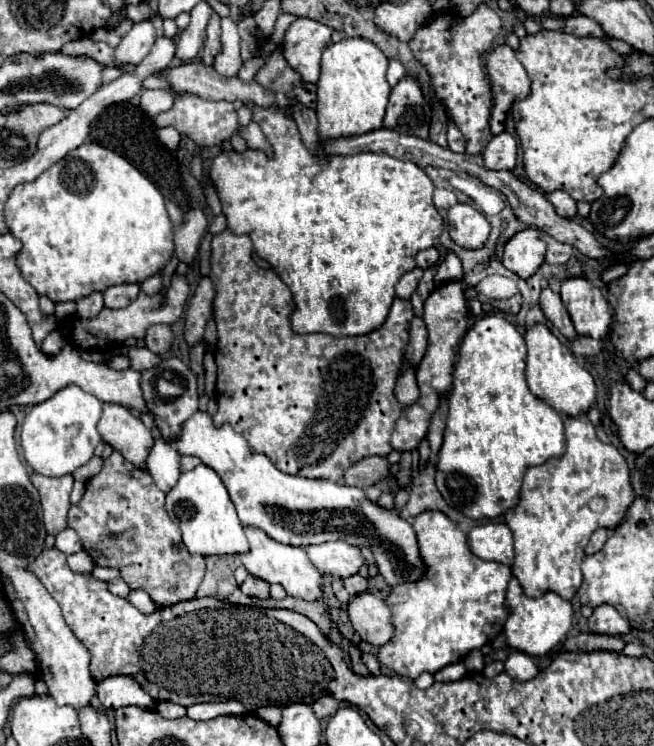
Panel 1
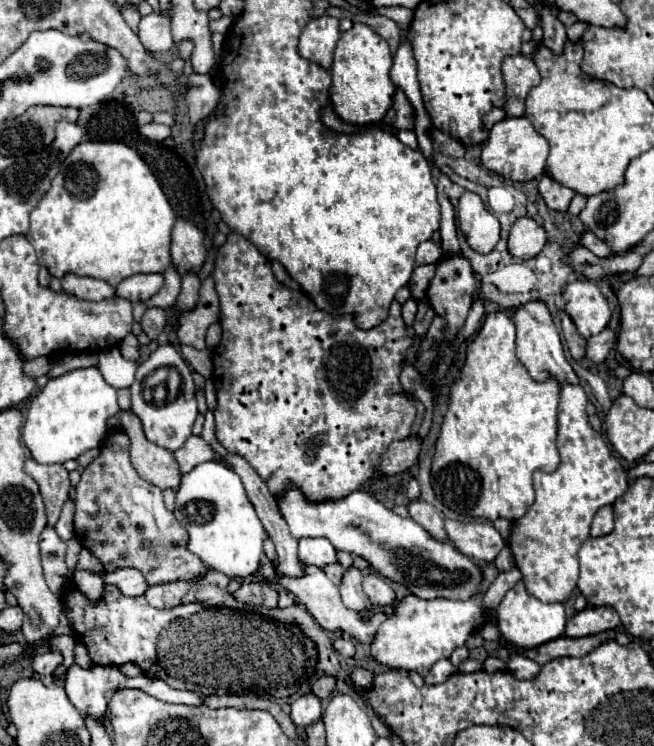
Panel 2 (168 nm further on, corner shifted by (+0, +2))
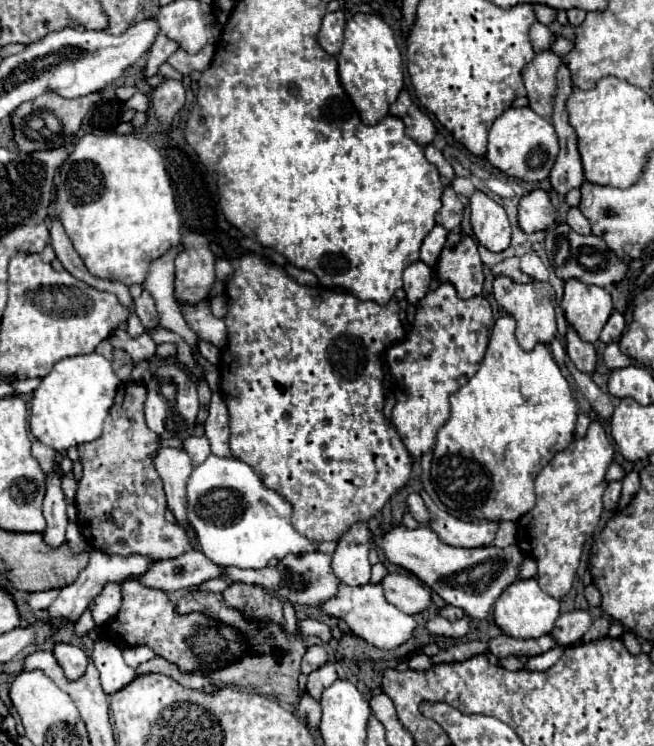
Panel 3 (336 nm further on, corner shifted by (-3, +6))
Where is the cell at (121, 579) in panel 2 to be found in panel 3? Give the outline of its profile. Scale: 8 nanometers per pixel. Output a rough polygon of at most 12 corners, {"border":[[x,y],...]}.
{"border":[[201,549],[157,561],[139,581],[177,591],[215,577],[225,567]]}

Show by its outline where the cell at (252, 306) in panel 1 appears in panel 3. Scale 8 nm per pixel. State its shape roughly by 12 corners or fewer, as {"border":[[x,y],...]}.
{"border":[[231,263],[231,455],[337,541],[407,483],[399,305]]}

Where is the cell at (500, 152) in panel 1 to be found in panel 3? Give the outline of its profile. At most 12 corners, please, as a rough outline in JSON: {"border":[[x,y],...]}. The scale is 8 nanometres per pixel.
{"border":[[509,107],[487,159],[509,177],[543,181],[559,153],[551,121]]}

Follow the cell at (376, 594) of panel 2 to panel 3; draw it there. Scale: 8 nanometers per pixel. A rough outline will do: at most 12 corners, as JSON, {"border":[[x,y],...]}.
{"border":[[389,573],[381,583],[387,601],[407,615],[433,605],[415,575]]}

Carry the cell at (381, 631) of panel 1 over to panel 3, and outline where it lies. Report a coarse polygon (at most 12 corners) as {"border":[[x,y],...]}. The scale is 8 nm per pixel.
{"border":[[353,523],[337,541],[333,573],[345,585],[369,583],[371,531]]}

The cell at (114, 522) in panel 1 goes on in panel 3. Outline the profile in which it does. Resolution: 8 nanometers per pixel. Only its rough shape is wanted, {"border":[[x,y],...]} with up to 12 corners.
{"border":[[125,381],[81,443],[81,535],[105,553],[171,559],[197,547],[165,519],[143,417]]}

